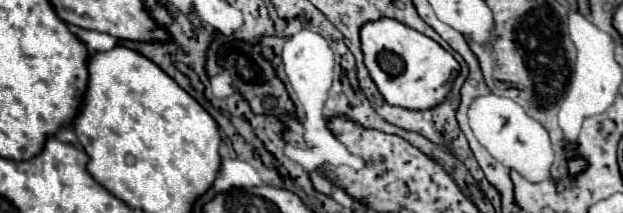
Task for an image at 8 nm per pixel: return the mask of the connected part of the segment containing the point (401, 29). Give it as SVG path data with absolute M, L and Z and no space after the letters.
M380 18L374 22L368 22L360 28L360 40L362 40L362 52L364 52L364 64L374 80L374 84L378 86L380 94L384 96L384 100L392 106L400 106L400 108L408 108L408 110L426 110L426 108L434 108L436 104L440 104L446 94L450 92L452 80L458 74L458 62L454 60L454 56L450 52L446 52L438 42L434 42L432 38L400 24L398 20L392 18Z

